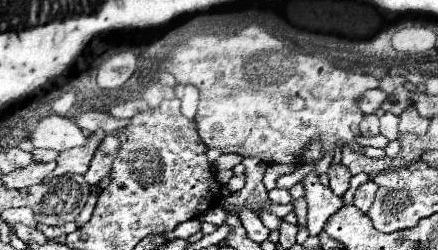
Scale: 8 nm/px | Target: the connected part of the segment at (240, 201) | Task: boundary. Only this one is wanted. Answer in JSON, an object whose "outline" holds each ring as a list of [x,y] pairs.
{"outline":[[[244,158],[242,160],[246,172],[246,186],[236,192],[236,194],[230,194],[226,196],[220,206],[230,212],[230,214],[240,214],[240,208],[246,208],[246,210],[254,210],[256,214],[262,212],[266,200],[268,200],[268,192],[262,184],[262,176],[264,176],[264,170],[266,170],[266,164],[256,160],[256,158]]]}

